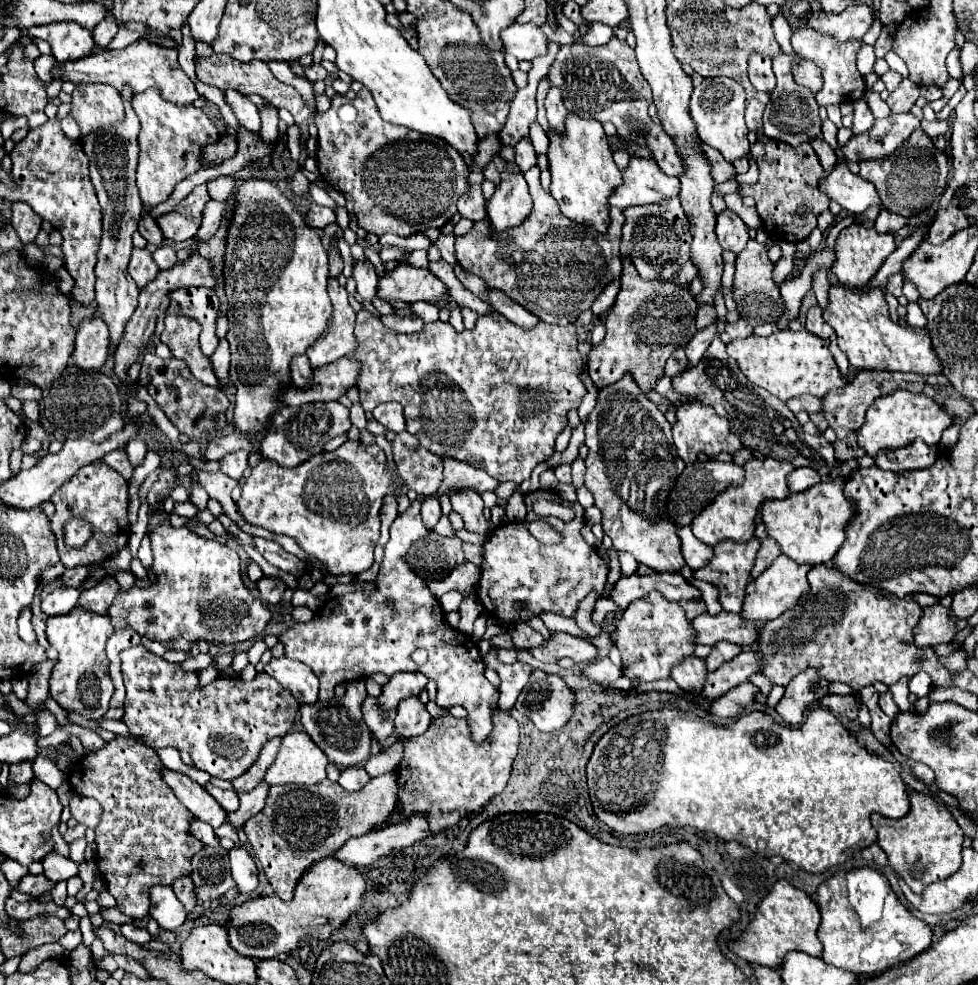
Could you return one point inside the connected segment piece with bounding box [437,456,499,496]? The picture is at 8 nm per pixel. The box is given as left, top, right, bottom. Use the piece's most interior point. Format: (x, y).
(456, 476)

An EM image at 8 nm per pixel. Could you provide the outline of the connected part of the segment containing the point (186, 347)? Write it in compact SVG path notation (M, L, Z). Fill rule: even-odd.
M165 316L165 330L161 334L161 342L167 344L175 358L185 360L197 380L203 384L219 386L215 372L211 368L211 362L207 356L203 356L199 348L199 334L201 324L191 318L181 316Z

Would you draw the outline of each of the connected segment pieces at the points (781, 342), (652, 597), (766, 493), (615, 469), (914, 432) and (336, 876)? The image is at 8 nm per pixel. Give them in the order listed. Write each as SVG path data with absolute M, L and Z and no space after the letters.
M775 330L769 338L761 336L749 336L745 340L733 340L727 344L727 352L731 358L739 362L741 372L755 384L771 394L775 394L781 402L787 402L791 398L813 394L817 398L823 398L833 388L843 388L847 384L847 378L839 372L831 352L829 352L829 340L815 338L807 330L791 332Z
M649 592L643 598L631 602L617 624L617 648L623 658L623 676L637 678L639 682L651 682L659 678L669 678L671 666L677 658L693 654L691 622L687 622L683 608L675 602L665 600L659 592Z
M771 456L751 458L743 464L745 480L743 484L727 486L701 514L697 514L691 522L693 534L707 546L715 546L719 540L735 540L747 542L755 536L755 516L759 506L771 498L785 498L789 494L787 474L793 470L789 462L775 460Z
M623 378L599 392L597 406L585 426L585 444L589 448L585 486L595 496L595 506L603 514L603 532L613 540L613 548L633 554L639 564L655 572L679 572L685 562L679 550L677 526L663 518L663 506L667 490L685 464L675 454L671 424L665 414L639 394L631 378Z
M899 390L895 394L875 400L875 404L867 410L865 424L857 432L857 440L859 440L859 446L871 456L875 456L881 448L907 446L907 444L915 442L915 438L925 440L925 444L929 444L929 446L937 446L943 430L953 426L955 422L957 422L957 418L953 414L943 410L941 404L927 398L925 394L913 394L913 392Z
M333 856L325 858L323 862L311 866L311 870L299 880L295 898L291 902L283 902L271 894L235 904L231 910L229 942L239 954L257 960L289 954L307 938L327 942L333 932L337 932L351 916L359 912L365 890L367 884L357 868L337 862Z

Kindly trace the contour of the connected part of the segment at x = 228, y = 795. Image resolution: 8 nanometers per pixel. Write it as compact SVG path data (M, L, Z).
M205 784L205 790L221 804L225 812L235 812L239 808L239 796L233 790L221 790L213 784Z

